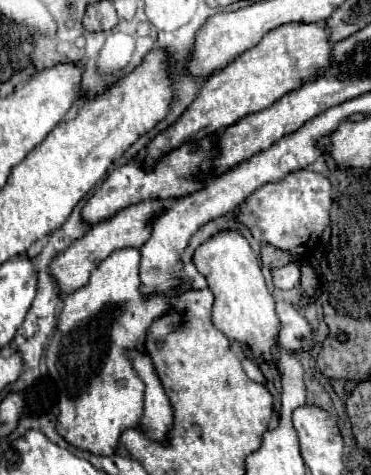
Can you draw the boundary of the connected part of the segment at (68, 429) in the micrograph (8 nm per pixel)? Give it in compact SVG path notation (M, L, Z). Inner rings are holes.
M125 247L111 253L107 259L99 263L99 267L91 273L91 279L81 289L69 293L61 311L61 331L57 323L57 331L53 333L47 347L47 371L59 389L59 417L57 431L59 435L71 443L73 447L91 451L95 455L113 455L119 447L121 433L137 427L143 417L143 391L145 385L137 371L133 369L127 351L143 351L145 337L149 325L165 315L171 309L171 297L163 297L159 293L145 295L139 291L139 259L141 253L137 247ZM123 379L127 385L119 387L117 381Z

